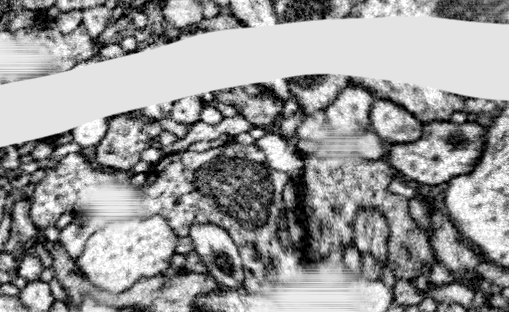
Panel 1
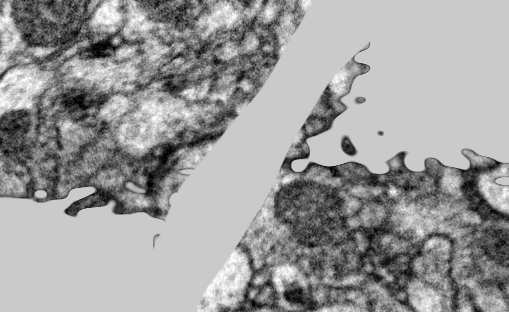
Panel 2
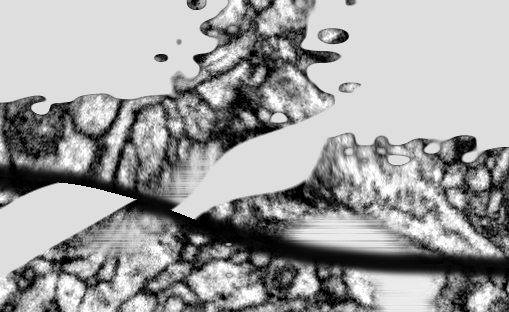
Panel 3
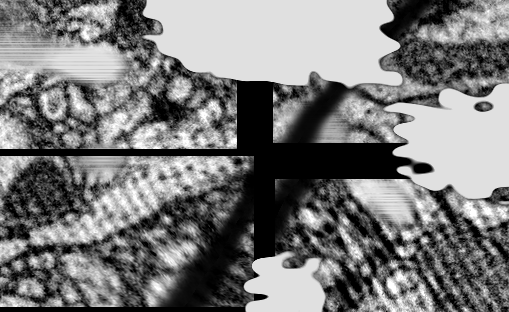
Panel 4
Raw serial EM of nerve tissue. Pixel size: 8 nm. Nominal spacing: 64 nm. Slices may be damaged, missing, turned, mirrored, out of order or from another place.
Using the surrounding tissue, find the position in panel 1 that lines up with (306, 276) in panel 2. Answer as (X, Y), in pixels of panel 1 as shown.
(237, 252)

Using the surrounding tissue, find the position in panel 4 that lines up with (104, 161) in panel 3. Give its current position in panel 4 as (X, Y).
(428, 201)

